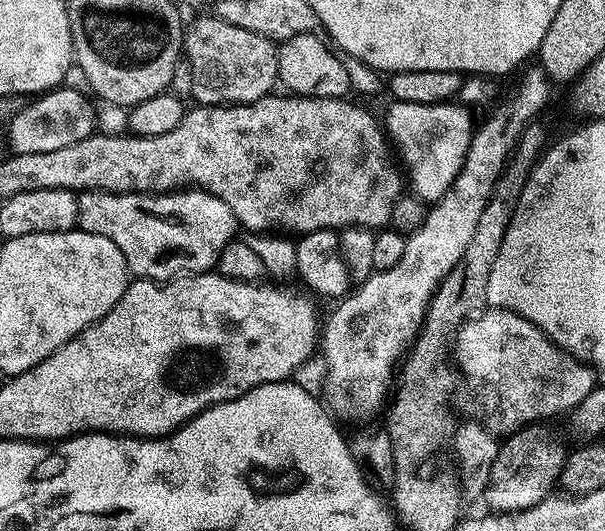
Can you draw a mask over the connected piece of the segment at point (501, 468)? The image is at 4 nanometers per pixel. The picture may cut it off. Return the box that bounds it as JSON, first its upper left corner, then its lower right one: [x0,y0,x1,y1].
[483,422,567,513]

